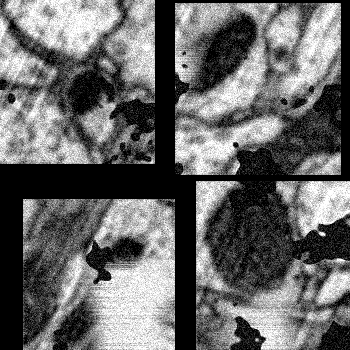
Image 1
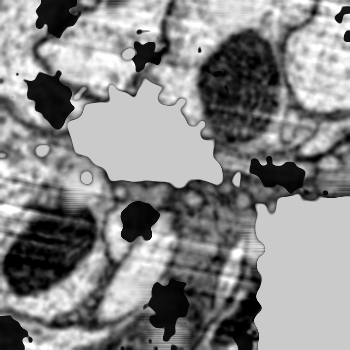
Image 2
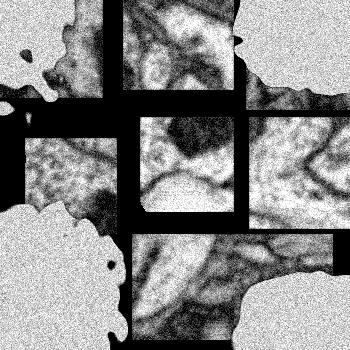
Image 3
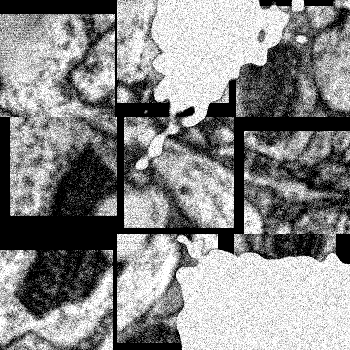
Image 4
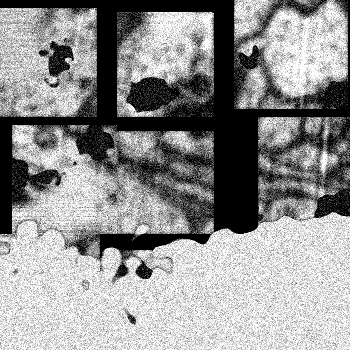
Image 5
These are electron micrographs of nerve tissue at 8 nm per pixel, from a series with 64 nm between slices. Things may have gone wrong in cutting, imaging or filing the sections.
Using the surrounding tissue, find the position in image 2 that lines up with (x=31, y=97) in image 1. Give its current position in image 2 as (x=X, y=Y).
(x=57, y=134)

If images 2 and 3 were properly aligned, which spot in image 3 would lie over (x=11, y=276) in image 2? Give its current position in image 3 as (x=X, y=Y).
(x=184, y=136)

